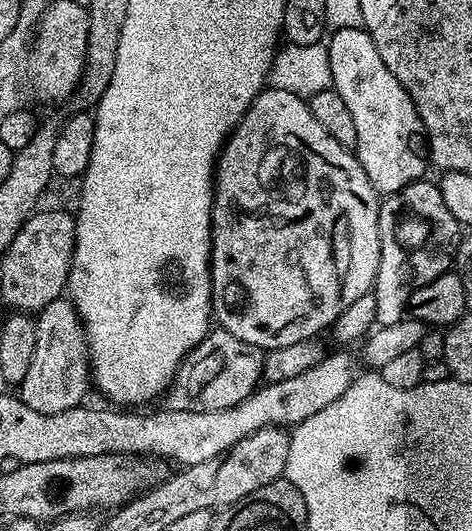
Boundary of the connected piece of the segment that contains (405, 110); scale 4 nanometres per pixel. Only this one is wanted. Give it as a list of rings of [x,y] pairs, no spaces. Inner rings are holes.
[[[364,26],[336,29],[328,36],[332,90],[343,97],[355,121],[355,154],[367,177],[382,196],[393,195],[409,183],[418,182],[427,167],[425,126],[403,85],[383,65],[375,41]],[[333,34],[333,36],[331,36]]]

